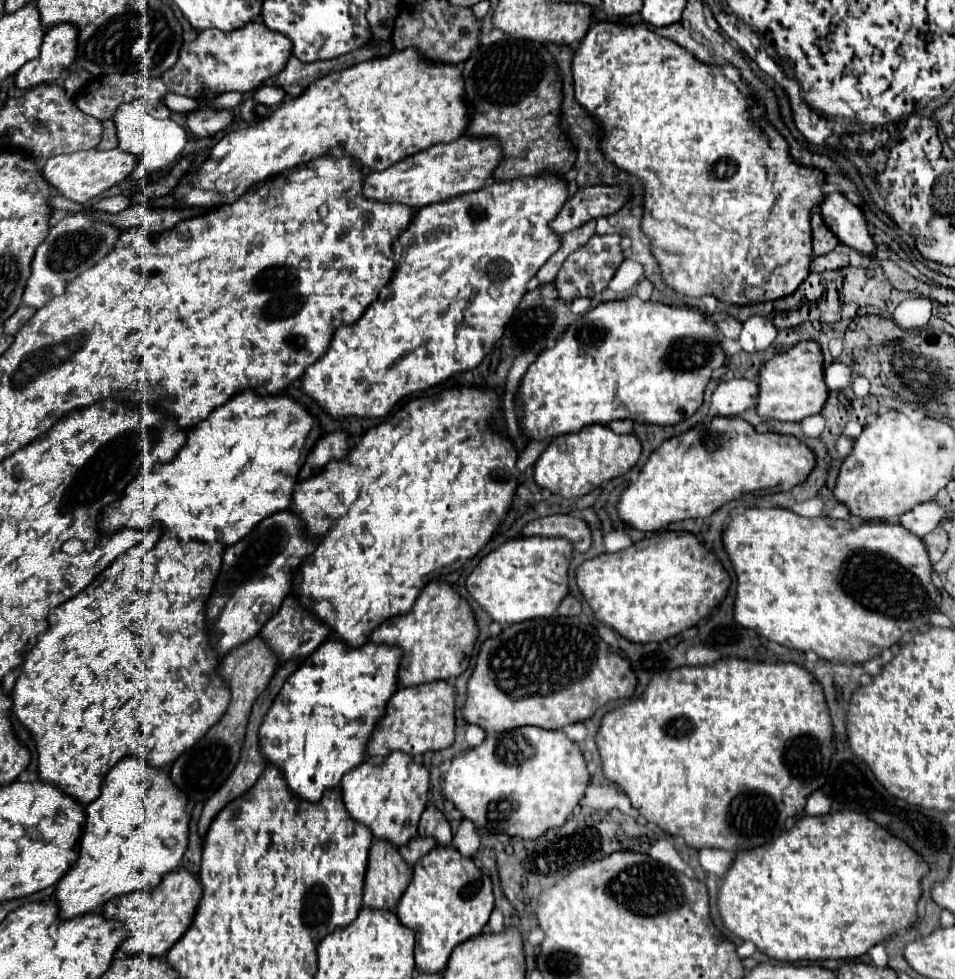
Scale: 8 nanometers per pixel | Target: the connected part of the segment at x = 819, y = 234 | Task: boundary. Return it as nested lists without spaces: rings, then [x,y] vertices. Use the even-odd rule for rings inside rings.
[[[818,209],[812,211],[812,235],[814,235],[814,241],[812,241],[814,243],[814,255],[826,255],[840,243],[840,239],[824,225]]]

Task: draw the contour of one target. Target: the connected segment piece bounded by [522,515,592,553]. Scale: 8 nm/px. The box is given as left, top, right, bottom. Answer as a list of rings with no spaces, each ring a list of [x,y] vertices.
[[[550,515],[530,521],[524,531],[524,535],[542,535],[542,537],[564,537],[572,541],[574,549],[584,553],[592,545],[592,533],[584,519],[578,519],[574,515]]]

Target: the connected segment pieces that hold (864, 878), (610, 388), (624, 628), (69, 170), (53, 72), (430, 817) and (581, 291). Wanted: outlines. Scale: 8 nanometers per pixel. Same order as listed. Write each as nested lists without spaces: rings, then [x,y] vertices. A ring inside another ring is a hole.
[[[836,811],[836,813],[822,815],[822,817],[806,815],[800,821],[796,821],[796,825],[790,831],[782,831],[780,835],[776,835],[770,845],[762,845],[754,851],[742,851],[736,855],[736,859],[720,887],[718,909],[720,909],[720,915],[726,923],[726,927],[732,933],[736,933],[744,941],[752,941],[768,957],[774,957],[780,961],[792,961],[792,963],[794,961],[816,961],[816,959],[850,959],[850,957],[860,957],[860,955],[868,953],[868,949],[874,947],[876,943],[880,943],[880,941],[896,935],[898,931],[908,929],[912,923],[916,923],[916,919],[918,919],[916,903],[920,899],[920,881],[928,871],[930,871],[928,863],[908,843],[894,837],[884,827],[878,827],[878,823],[874,823],[874,829],[872,829],[872,823],[862,813]]]
[[[636,295],[606,301],[590,309],[580,323],[572,323],[564,337],[552,349],[540,353],[538,361],[528,367],[518,389],[520,407],[524,411],[518,423],[528,439],[576,433],[592,423],[606,425],[626,417],[656,425],[674,425],[698,411],[712,371],[724,363],[726,355],[720,345],[720,333],[700,311],[664,305],[660,301],[642,301]]]
[[[658,533],[644,541],[634,543],[632,547],[618,551],[618,553],[602,553],[586,563],[582,563],[576,571],[578,587],[594,611],[600,623],[610,625],[622,637],[634,643],[650,643],[650,641],[664,641],[674,637],[706,619],[714,607],[718,607],[730,587],[730,575],[716,559],[712,551],[708,551],[696,535],[692,533]]]
[[[88,149],[88,151],[74,151],[74,153],[64,153],[64,155],[54,155],[46,161],[44,165],[44,177],[48,183],[52,183],[52,187],[76,201],[76,203],[88,203],[90,199],[98,197],[100,193],[104,193],[106,189],[110,189],[112,185],[120,183],[122,179],[126,179],[130,175],[130,171],[136,167],[136,157],[132,153],[120,151],[116,149]]]
[[[60,23],[50,27],[44,35],[40,55],[22,65],[20,71],[16,73],[16,85],[20,89],[28,89],[40,83],[56,81],[60,73],[68,69],[70,63],[74,61],[76,45],[78,45],[78,29],[74,25]]]
[[[428,805],[420,817],[420,825],[418,825],[418,835],[422,837],[434,837],[438,841],[438,845],[450,845],[452,841],[452,831],[450,831],[450,823],[444,817],[442,811],[438,811],[434,805]]]
[[[594,235],[584,247],[574,251],[566,263],[562,265],[558,277],[554,279],[554,287],[558,289],[560,297],[564,301],[574,301],[576,297],[588,297],[588,295],[598,295],[604,291],[614,277],[616,269],[624,261],[624,251],[622,251],[622,235]]]

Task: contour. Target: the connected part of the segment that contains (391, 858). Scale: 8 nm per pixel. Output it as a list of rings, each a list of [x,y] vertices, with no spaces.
[[[376,839],[370,847],[364,883],[364,905],[372,909],[394,909],[412,881],[412,867],[406,865],[398,847]]]

